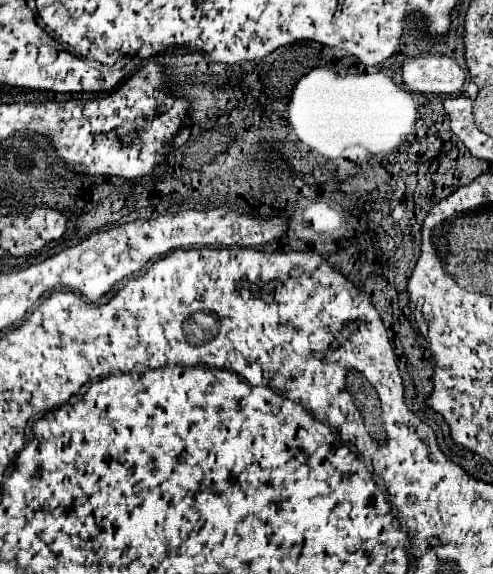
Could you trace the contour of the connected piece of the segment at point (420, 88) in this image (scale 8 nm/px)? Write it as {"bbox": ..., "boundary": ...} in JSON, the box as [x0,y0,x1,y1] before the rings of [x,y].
{"bbox":[403,54,465,94],"boundary":[[[421,54],[403,60],[403,82],[409,90],[423,94],[457,94],[465,82],[461,66],[445,54]]]}

